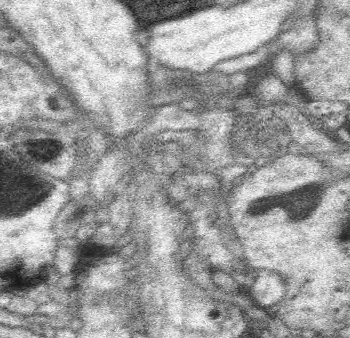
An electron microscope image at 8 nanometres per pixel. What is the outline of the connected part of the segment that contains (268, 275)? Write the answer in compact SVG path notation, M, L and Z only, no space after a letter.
M259 271L247 291L255 307L271 307L285 295L285 281L275 271Z

